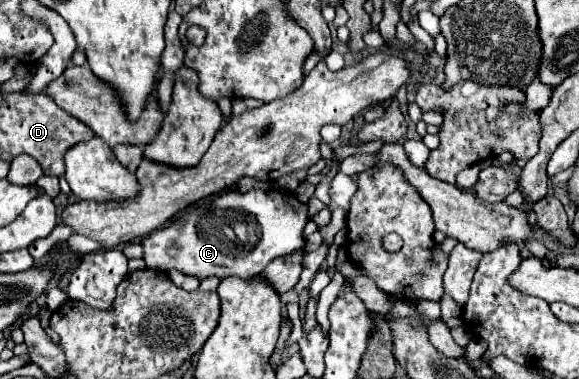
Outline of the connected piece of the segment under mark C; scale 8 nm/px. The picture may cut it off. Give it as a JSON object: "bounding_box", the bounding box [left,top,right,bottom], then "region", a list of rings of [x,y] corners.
{"bounding_box":[141,190,307,280],"region":[[[251,190],[247,194],[239,192],[225,192],[221,196],[215,196],[213,200],[207,198],[203,204],[197,204],[191,212],[185,212],[179,220],[175,220],[171,226],[161,228],[141,240],[143,246],[143,260],[147,268],[153,270],[179,270],[187,276],[195,278],[229,278],[237,276],[241,280],[251,280],[263,272],[263,268],[275,260],[277,256],[287,256],[297,250],[305,248],[303,228],[307,224],[307,206],[301,204],[293,194],[279,192],[279,190]]]}

